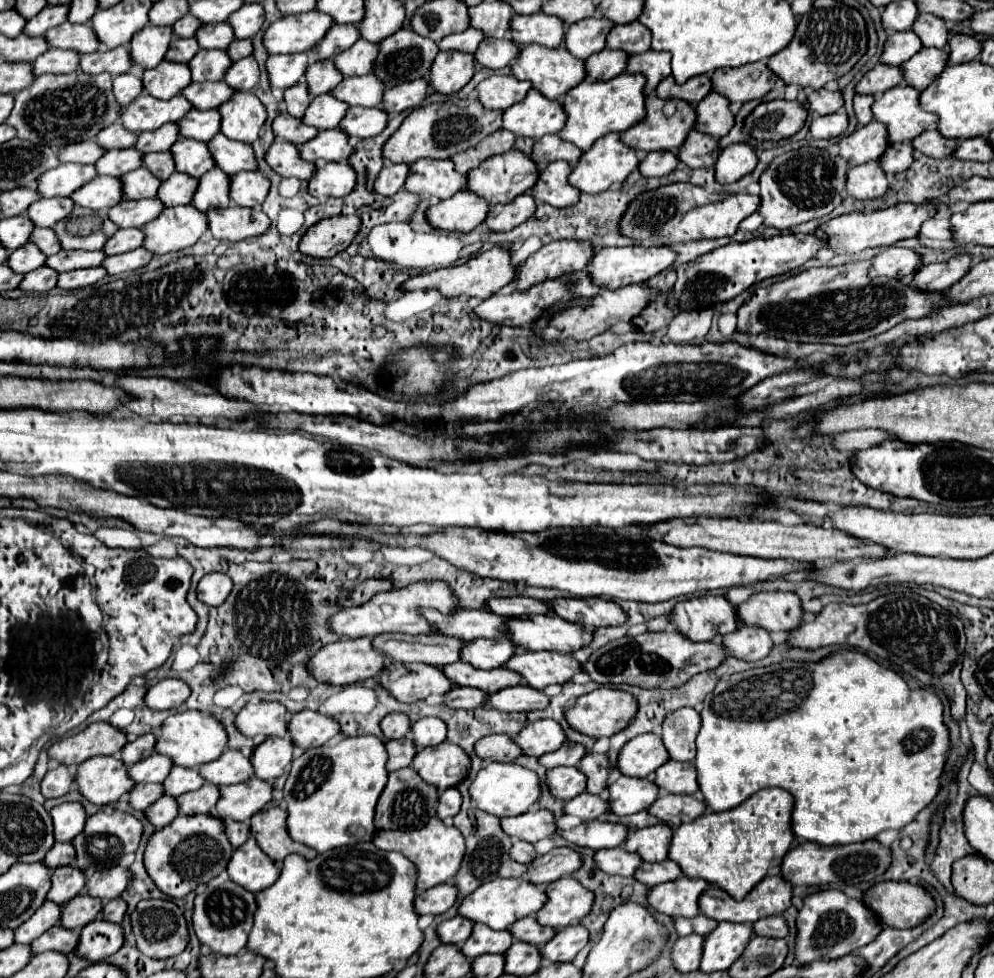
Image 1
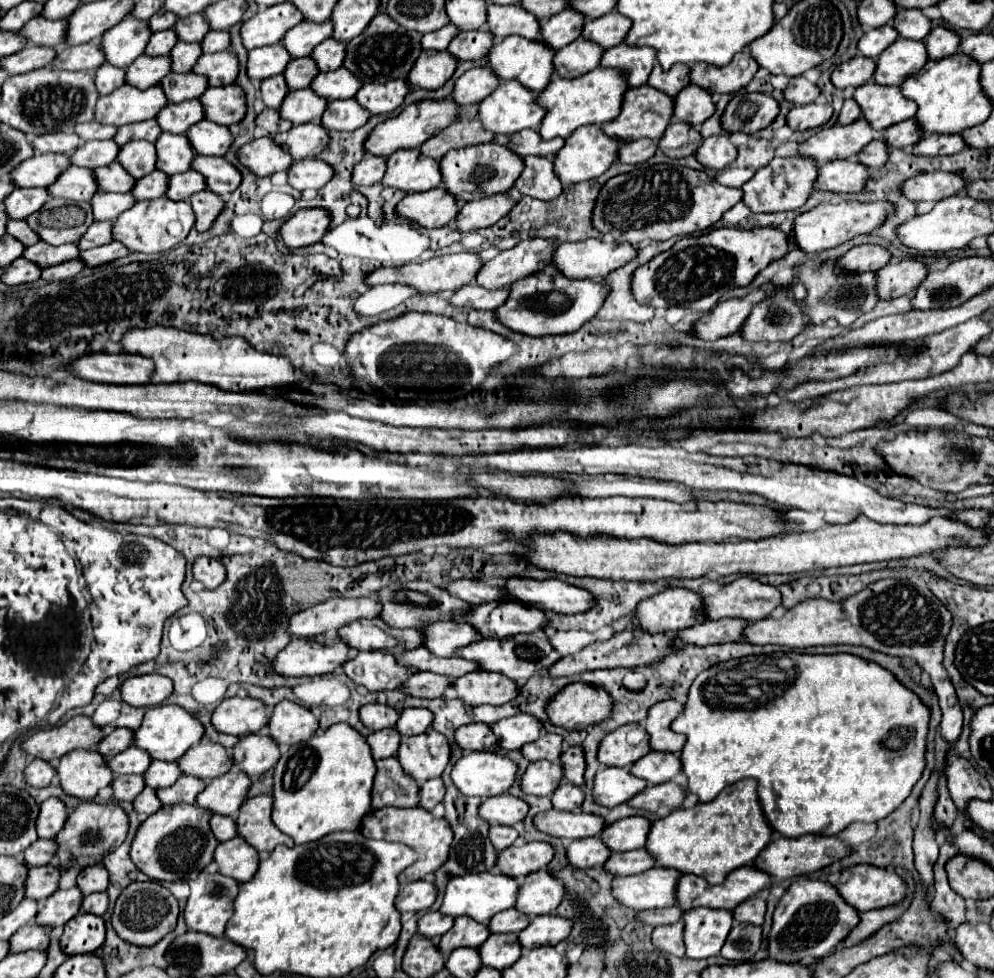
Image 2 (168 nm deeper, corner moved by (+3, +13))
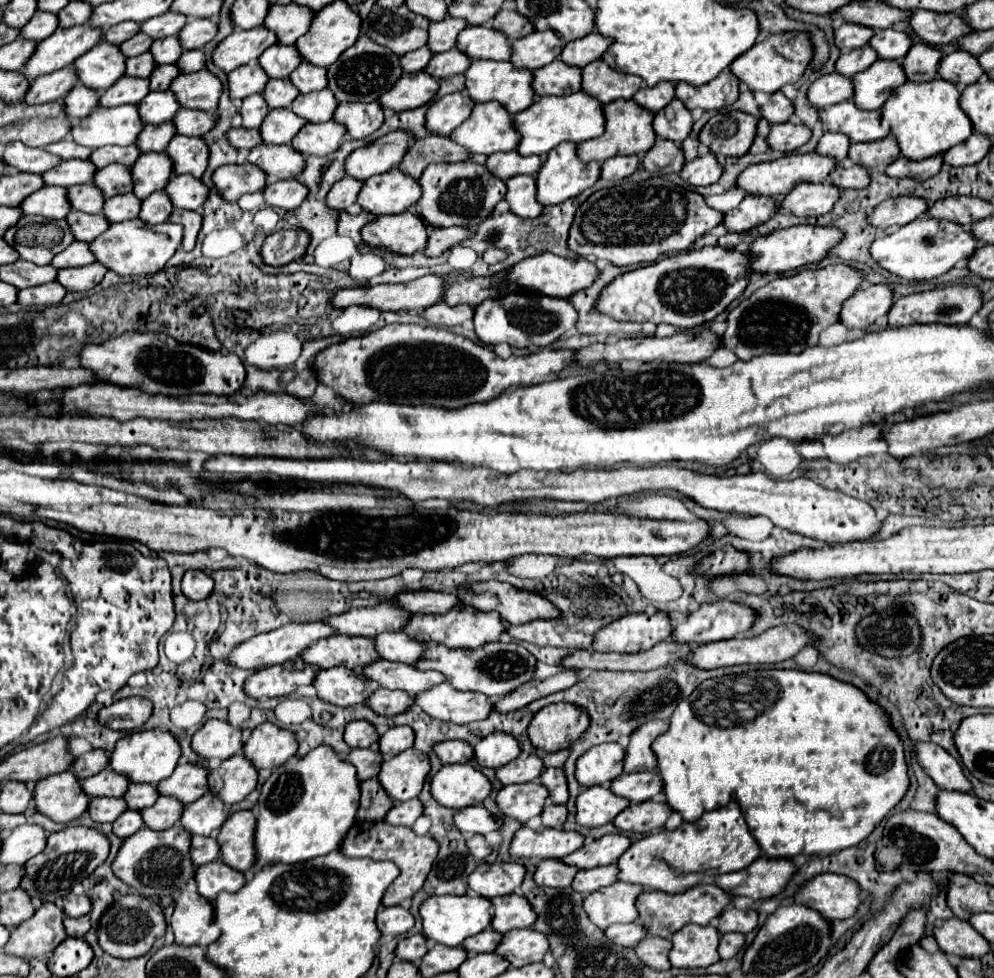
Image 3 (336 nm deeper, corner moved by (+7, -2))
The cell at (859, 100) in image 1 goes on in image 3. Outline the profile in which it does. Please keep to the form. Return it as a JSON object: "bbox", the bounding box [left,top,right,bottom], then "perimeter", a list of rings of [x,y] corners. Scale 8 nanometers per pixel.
{"bbox":[816,133,848,167],"perimeter":[[[824,133],[818,141],[816,153],[832,157],[836,161],[836,167],[842,167],[842,161],[848,155],[848,137],[842,133]]]}

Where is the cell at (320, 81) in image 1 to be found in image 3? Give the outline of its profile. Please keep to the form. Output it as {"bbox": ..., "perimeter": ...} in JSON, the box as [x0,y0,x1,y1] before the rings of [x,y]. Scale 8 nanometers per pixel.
{"bbox":[262,79,298,109],"perimeter":[[[270,79],[262,91],[262,97],[270,109],[288,107],[288,103],[292,103],[296,99],[296,95],[298,95],[298,91],[296,91],[296,87],[292,87],[292,83],[288,79]]]}

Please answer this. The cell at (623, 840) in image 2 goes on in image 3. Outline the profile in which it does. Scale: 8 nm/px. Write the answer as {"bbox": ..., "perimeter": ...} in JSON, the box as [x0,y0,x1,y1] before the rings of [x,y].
{"bbox":[560,833,632,869],"perimeter":[[[622,833],[604,835],[592,843],[582,845],[578,851],[574,851],[572,855],[566,855],[560,861],[578,869],[610,865],[610,863],[616,863],[616,859],[630,847],[630,843],[632,841]]]}

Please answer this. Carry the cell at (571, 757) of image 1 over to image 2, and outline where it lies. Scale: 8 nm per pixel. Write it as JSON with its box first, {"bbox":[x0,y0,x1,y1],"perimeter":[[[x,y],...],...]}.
{"bbox":[522,734,564,762],"perimeter":[[[546,734],[546,736],[540,736],[538,740],[522,746],[522,754],[530,762],[558,760],[560,752],[564,752],[564,738],[558,734]]]}

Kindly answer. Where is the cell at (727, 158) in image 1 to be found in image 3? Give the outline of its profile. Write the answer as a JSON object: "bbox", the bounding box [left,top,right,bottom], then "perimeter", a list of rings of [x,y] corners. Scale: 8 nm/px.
{"bbox":[680,153,722,187],"perimeter":[[[712,153],[698,155],[696,159],[684,163],[684,167],[680,171],[680,177],[694,187],[712,185],[720,179],[720,175],[722,175],[722,165],[718,163],[716,155],[712,155]]]}

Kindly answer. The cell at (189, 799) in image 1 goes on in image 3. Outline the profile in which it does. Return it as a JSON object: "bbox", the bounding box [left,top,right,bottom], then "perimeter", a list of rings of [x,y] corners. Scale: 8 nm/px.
{"bbox":[140,797,182,831],"perimeter":[[[158,797],[158,801],[140,811],[144,827],[154,829],[154,831],[162,831],[162,829],[170,829],[182,815],[182,805],[180,801],[172,799],[172,797]]]}

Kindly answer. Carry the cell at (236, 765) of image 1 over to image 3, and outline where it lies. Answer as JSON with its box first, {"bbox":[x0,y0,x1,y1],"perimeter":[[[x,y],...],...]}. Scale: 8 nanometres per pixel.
{"bbox":[156,765,208,805],"perimeter":[[[178,765],[176,771],[156,785],[160,795],[176,797],[182,805],[188,805],[208,793],[208,771],[198,765]]]}

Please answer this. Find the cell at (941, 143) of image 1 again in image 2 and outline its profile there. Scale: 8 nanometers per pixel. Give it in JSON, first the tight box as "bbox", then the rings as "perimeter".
{"bbox":[884,118,924,149],"perimeter":[[[916,118],[894,124],[884,132],[884,140],[888,142],[888,149],[914,148],[922,136],[924,136],[924,132],[920,132],[920,128],[916,128]]]}

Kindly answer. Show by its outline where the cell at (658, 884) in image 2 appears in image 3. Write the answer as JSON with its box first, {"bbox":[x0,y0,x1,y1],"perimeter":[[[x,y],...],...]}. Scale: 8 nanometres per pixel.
{"bbox":[584,881,642,929],"perimeter":[[[618,881],[600,891],[588,893],[584,897],[584,911],[600,929],[606,929],[612,923],[632,923],[638,919],[634,903],[640,893],[642,887]]]}

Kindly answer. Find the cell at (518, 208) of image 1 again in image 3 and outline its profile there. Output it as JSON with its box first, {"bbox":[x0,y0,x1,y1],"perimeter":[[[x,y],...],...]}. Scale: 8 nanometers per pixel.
{"bbox":[424,227,468,257],"perimeter":[[[448,227],[448,229],[430,229],[428,243],[424,247],[426,257],[438,257],[452,245],[458,245],[462,239],[468,237],[468,231],[462,227]]]}

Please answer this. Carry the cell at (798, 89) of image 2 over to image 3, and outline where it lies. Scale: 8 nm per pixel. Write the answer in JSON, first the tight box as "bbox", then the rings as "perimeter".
{"bbox":[760,91,794,123],"perimeter":[[[776,91],[770,95],[770,101],[760,107],[760,113],[770,123],[786,123],[788,117],[794,113],[794,105],[780,91]]]}

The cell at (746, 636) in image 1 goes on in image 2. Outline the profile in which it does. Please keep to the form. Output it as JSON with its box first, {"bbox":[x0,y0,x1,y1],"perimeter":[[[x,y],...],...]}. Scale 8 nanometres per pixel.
{"bbox":[676,618,748,646],"perimeter":[[[732,618],[706,620],[702,624],[678,632],[676,640],[684,644],[698,644],[698,646],[738,642],[740,632],[744,632],[744,624],[748,624],[748,620],[732,620]]]}

